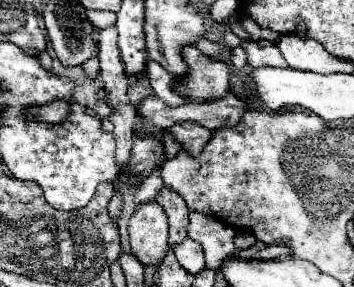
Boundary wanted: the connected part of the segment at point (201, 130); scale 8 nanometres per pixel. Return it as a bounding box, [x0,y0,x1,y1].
[169,123,213,155]

